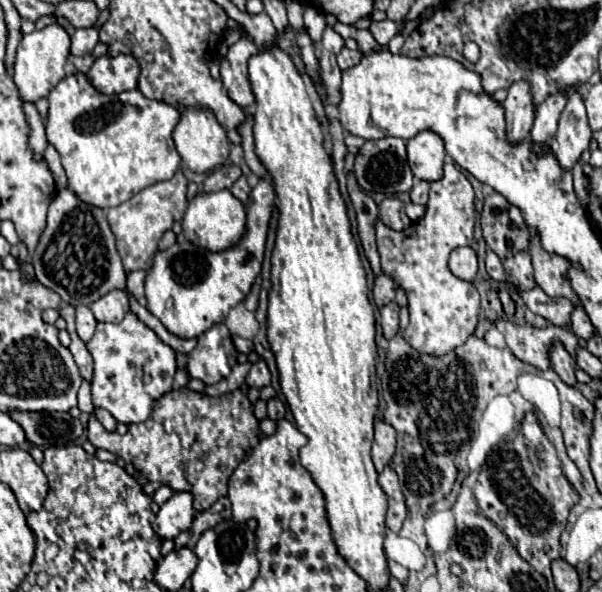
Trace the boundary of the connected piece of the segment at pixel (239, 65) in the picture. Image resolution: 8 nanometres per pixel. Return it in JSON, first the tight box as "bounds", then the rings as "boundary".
{"bounds":[220,37,258,107],"boundary":[[[246,37],[238,39],[234,45],[230,45],[226,57],[222,59],[220,65],[220,79],[222,85],[228,93],[228,97],[238,103],[240,107],[250,107],[254,105],[254,95],[246,77],[246,67],[248,67],[248,59],[258,53],[256,45],[252,41],[248,41]]]}

